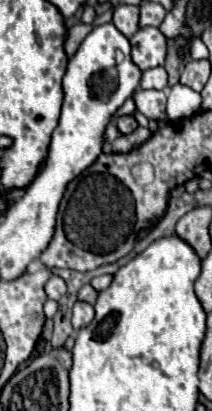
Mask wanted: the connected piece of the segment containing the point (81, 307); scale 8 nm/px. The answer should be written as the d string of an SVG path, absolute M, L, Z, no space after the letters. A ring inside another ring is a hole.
M77 300L75 306L73 306L73 328L79 330L87 324L91 324L95 318L95 312L93 312L93 306L89 302L81 302Z

